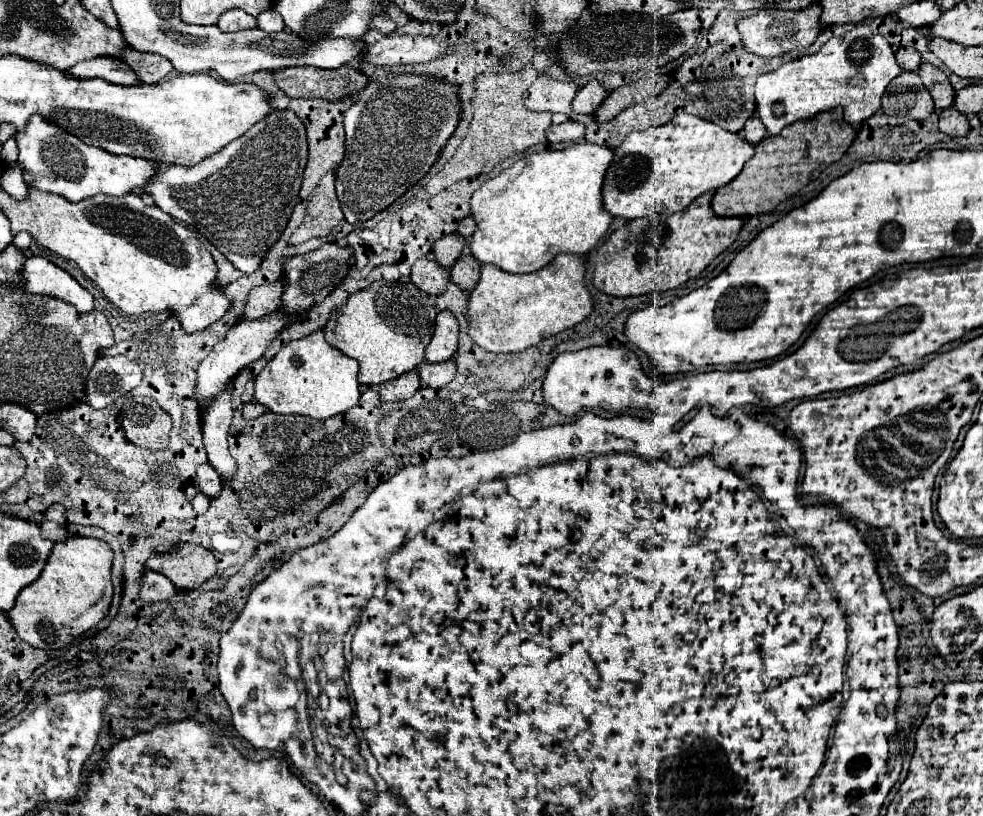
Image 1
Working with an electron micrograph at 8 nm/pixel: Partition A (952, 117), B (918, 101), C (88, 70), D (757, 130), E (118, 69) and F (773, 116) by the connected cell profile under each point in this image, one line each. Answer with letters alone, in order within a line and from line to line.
A
B
C E
D
F

